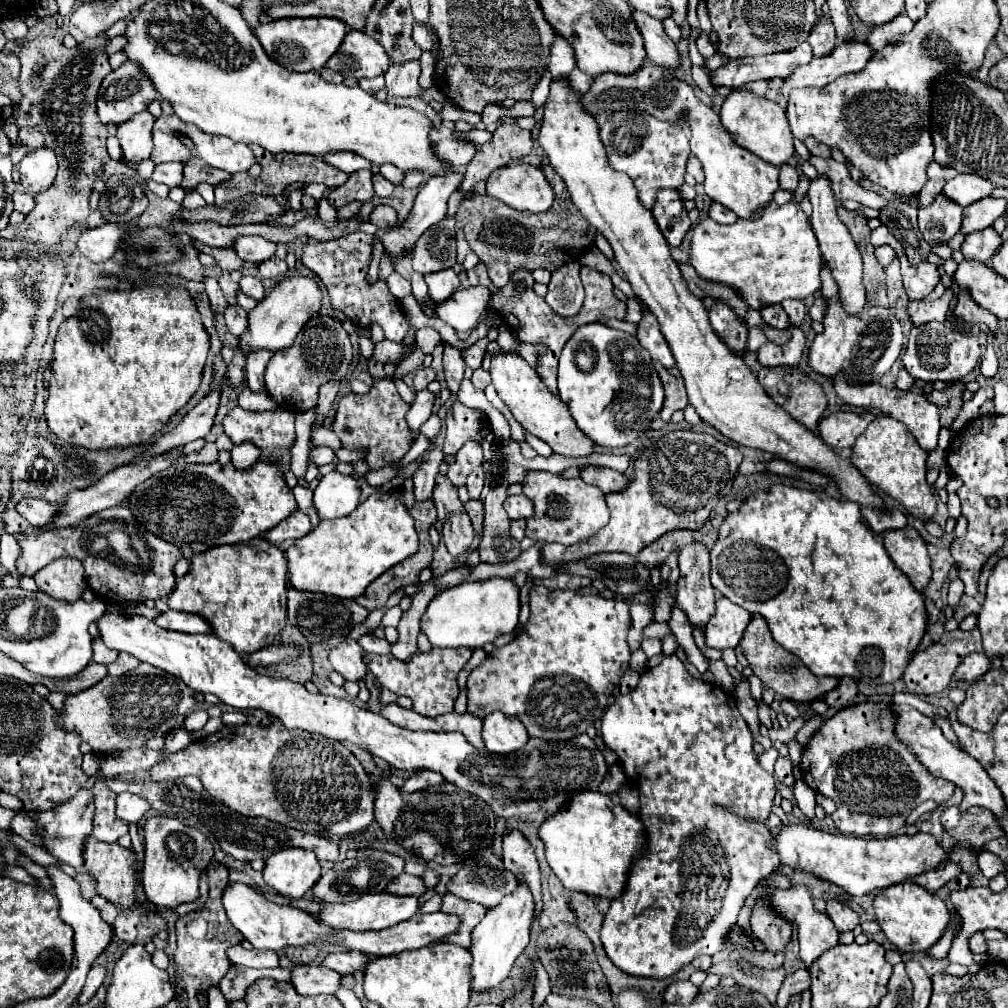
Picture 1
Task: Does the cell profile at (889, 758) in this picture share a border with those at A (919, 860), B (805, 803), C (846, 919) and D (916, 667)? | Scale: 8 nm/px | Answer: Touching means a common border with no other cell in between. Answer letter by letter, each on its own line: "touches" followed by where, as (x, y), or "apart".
A: touches (869, 836)
B: touches (806, 784)
C: apart
D: apart

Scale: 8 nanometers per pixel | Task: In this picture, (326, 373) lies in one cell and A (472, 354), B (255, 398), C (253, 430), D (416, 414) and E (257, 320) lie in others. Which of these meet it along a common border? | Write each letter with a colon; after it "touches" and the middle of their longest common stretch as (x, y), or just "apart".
A: apart
B: touches (272, 398)
C: touches (286, 409)
D: apart
E: touches (296, 334)

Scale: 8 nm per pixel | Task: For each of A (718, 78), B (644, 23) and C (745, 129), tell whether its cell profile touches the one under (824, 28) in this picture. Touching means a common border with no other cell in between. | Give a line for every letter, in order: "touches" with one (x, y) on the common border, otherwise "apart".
A: touches (811, 48)
B: apart
C: apart

